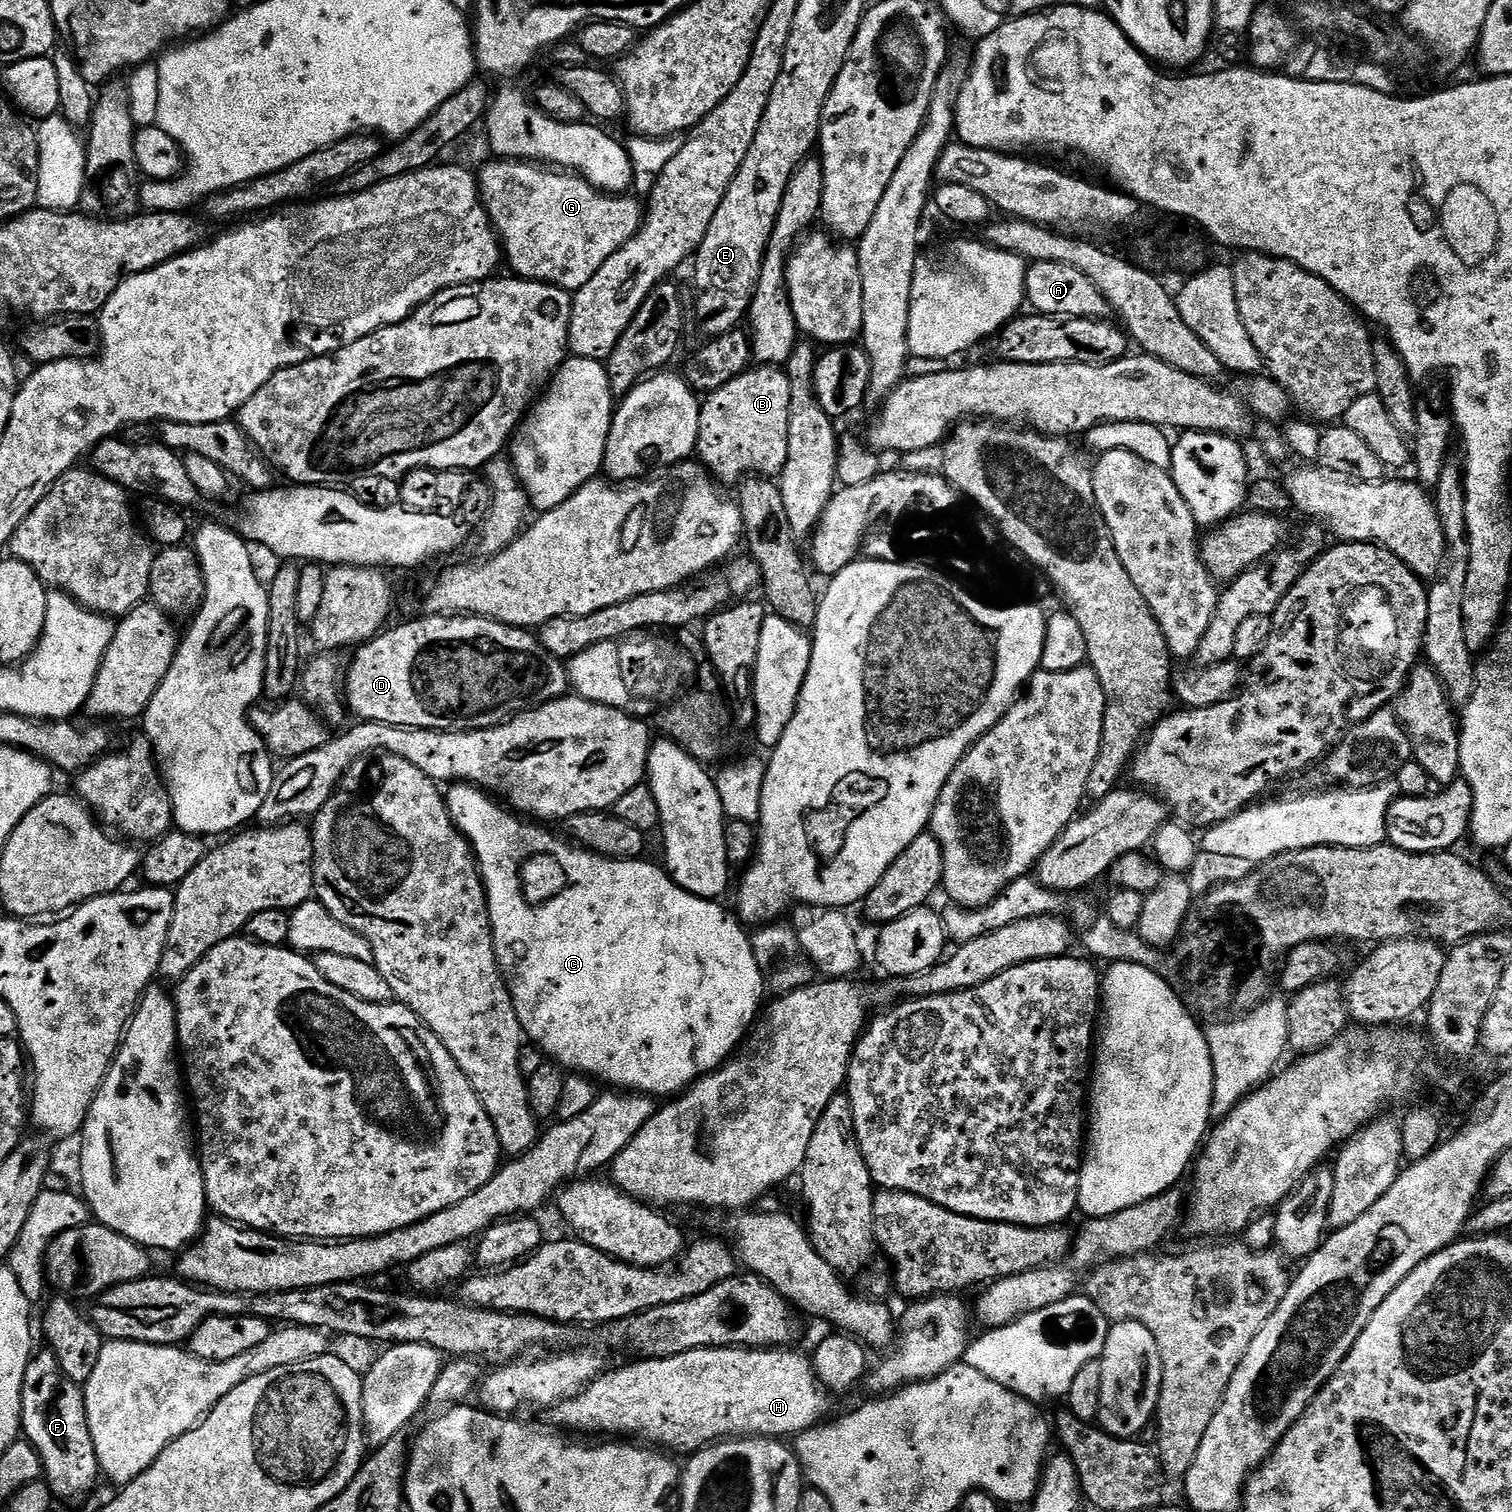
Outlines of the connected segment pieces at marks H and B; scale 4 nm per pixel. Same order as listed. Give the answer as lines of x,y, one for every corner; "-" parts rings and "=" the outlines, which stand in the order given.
733,1346
730,1348
695,1348
689,1352
682,1354
674,1354
666,1358
636,1358
633,1364
624,1364
621,1368
605,1370
600,1373
597,1380
591,1380
579,1394
564,1400
556,1405
554,1415
556,1415
555,1423
561,1429
572,1430
574,1428
582,1432
594,1432
596,1430
608,1430
612,1434
628,1434
630,1438
639,1438
641,1441
647,1442
652,1446
659,1446
664,1450
676,1452
688,1452
687,1454
695,1454
701,1448
709,1447
717,1442
723,1441
725,1438
744,1438
749,1434
755,1434
760,1438
795,1438
801,1432
808,1428
815,1428
821,1423
820,1415
824,1412
828,1400
825,1389
822,1387
821,1381
817,1380
816,1372
812,1368
812,1361
807,1355
803,1356
800,1352
791,1352
793,1349
788,1346
778,1348
745,1348
743,1346
=
753,366
734,378
734,382
726,382
726,386
718,391
707,393
700,410
700,433
695,455
717,481
735,485
749,474
779,477
786,466
789,442
790,378
783,367

